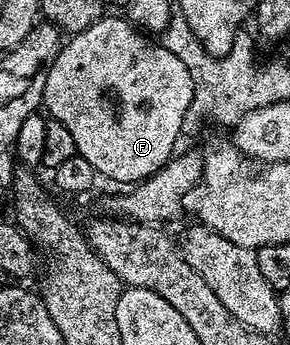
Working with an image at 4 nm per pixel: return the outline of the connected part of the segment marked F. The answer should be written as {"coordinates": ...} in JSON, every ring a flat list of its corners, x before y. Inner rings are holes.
{"coordinates":[[125,18,98,19,87,31,71,35,61,44,58,56,46,73,42,90,45,114,60,121,60,125,72,133,75,152,82,155,101,178,103,175,106,179,126,183,122,185,140,183,170,162,178,137,183,134,181,121,188,113,193,97,187,66,175,53,162,47,161,42,154,40,153,43,150,39,153,38,147,37]]}

